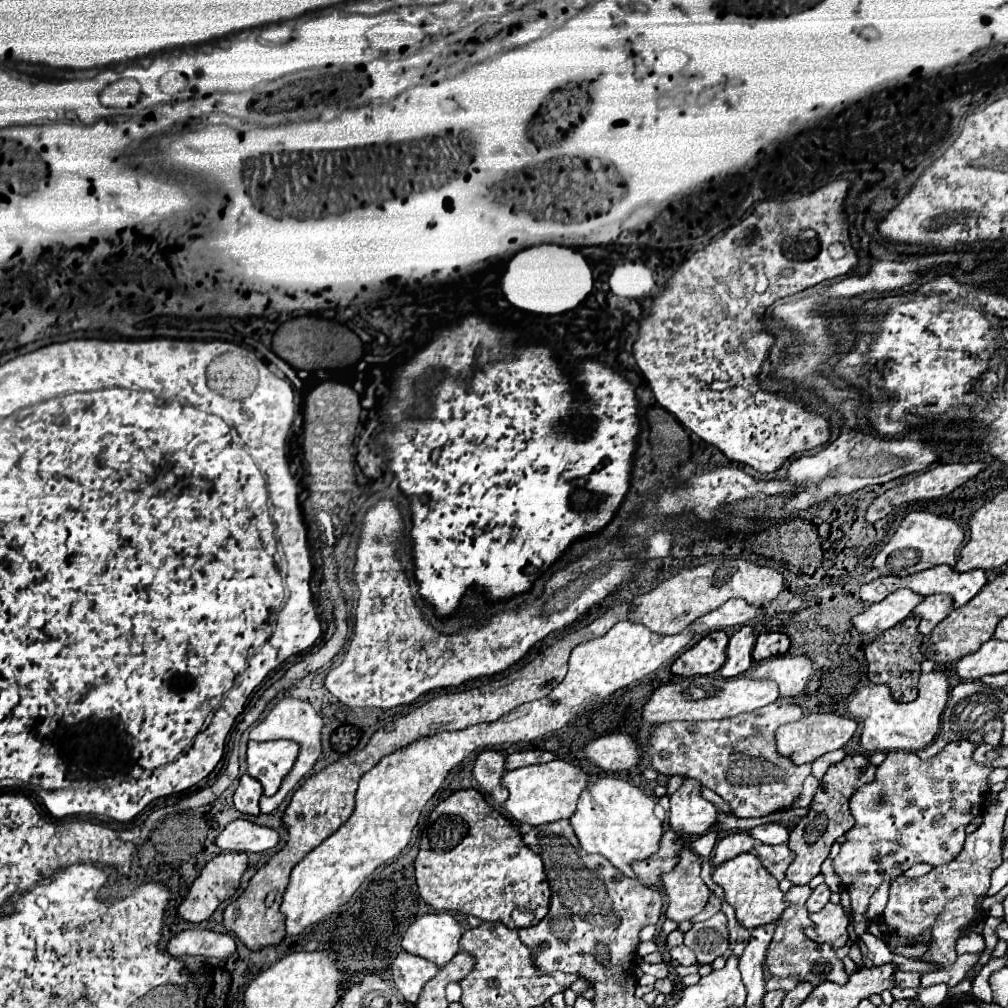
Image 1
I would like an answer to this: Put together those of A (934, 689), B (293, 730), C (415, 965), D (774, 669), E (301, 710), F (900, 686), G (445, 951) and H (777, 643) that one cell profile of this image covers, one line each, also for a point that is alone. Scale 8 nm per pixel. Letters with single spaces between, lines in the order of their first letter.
A
B E
C
D
F
G
H

